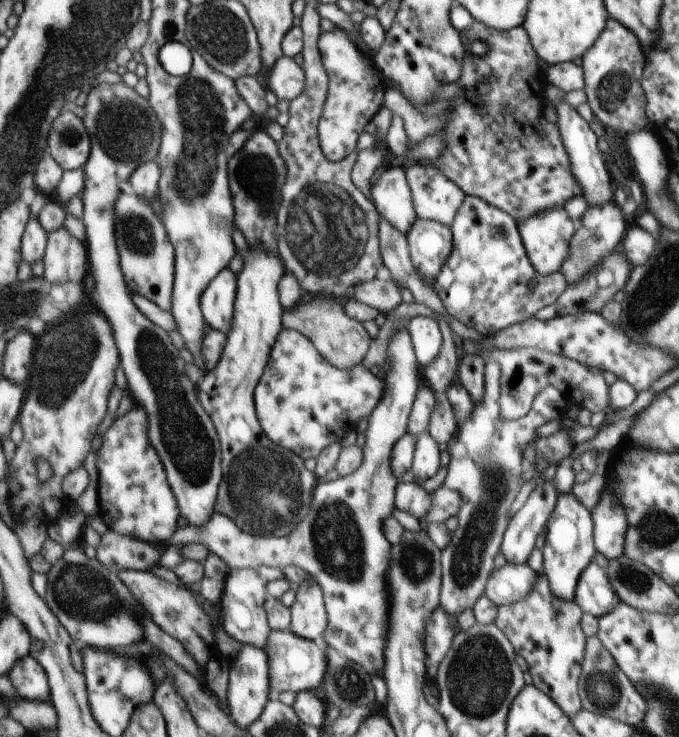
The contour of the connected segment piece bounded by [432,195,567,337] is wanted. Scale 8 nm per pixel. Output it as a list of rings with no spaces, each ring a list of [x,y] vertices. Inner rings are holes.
[[[466,195],[450,228],[453,235],[452,251],[440,268],[440,274],[433,281],[432,288],[452,318],[475,329],[483,336],[498,334],[508,326],[534,318],[546,306],[554,305],[566,290],[567,283],[561,271],[550,275],[536,273],[526,256],[516,221],[500,208],[480,198]],[[533,281],[536,286],[530,290],[530,283]]]

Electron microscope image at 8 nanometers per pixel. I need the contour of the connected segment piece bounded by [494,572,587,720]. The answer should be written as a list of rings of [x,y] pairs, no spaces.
[[[542,572],[537,575],[534,590],[526,598],[498,606],[494,624],[504,632],[516,654],[527,662],[533,686],[544,692],[572,720],[583,709],[578,694],[587,638],[581,628],[583,611],[572,600],[556,598],[548,578]]]

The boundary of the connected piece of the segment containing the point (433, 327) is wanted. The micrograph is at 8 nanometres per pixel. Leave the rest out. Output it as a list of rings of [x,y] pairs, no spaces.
[[[414,316],[408,324],[408,333],[411,337],[419,368],[422,370],[438,358],[442,347],[442,332],[434,318]]]

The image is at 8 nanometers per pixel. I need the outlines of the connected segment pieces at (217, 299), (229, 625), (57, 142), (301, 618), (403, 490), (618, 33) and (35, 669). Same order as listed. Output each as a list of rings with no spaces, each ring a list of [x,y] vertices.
[[[222,270],[216,282],[204,290],[200,306],[203,319],[212,328],[222,330],[226,335],[231,330],[234,300],[236,300],[236,274],[232,270]]]
[[[257,566],[256,569],[230,569],[224,582],[224,591],[220,599],[222,611],[221,628],[233,639],[243,644],[252,644],[256,648],[266,648],[270,626],[264,609],[268,598],[267,584],[282,580],[285,575],[280,568]]]
[[[64,111],[56,118],[48,151],[65,172],[87,165],[91,155],[91,136],[74,112]]]
[[[308,575],[308,579],[300,583],[294,604],[290,606],[290,631],[301,638],[322,643],[328,618],[320,586]]]
[[[419,480],[398,482],[394,492],[395,508],[406,512],[423,523],[432,506],[432,492],[424,489]]]
[[[609,17],[598,40],[582,54],[582,68],[587,103],[603,128],[612,128],[616,134],[625,136],[644,126],[649,127],[646,96],[640,86],[644,52],[640,50],[640,44],[630,30],[626,30],[618,20]]]
[[[24,658],[20,666],[16,666],[16,674],[12,674],[14,668],[8,672],[7,677],[12,682],[12,688],[16,688],[16,694],[28,700],[40,700],[46,702],[50,699],[47,672],[34,658]]]

